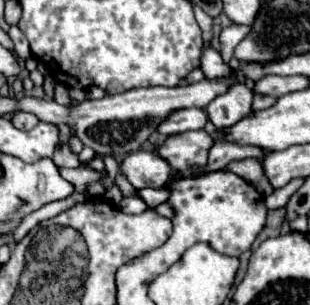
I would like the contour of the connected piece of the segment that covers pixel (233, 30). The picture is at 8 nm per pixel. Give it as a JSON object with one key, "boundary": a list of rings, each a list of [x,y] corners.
{"boundary":[[[230,25],[220,33],[220,43],[222,43],[222,59],[224,63],[228,63],[232,59],[232,51],[234,47],[240,43],[240,39],[244,39],[248,35],[248,31],[252,31],[248,25]]]}

